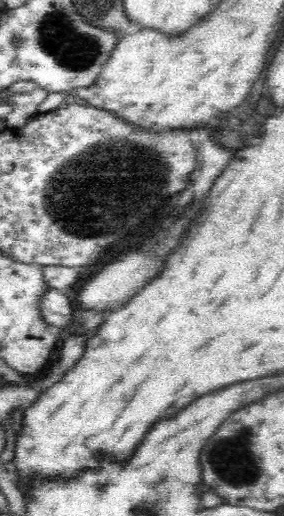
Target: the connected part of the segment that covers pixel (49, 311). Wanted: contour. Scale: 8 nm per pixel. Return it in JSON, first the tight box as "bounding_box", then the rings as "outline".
{"bounding_box":[39,288,75,328],"outline":[[[49,288],[39,302],[39,309],[43,319],[49,325],[64,328],[73,324],[73,314],[75,314],[75,304],[65,293]]]}

